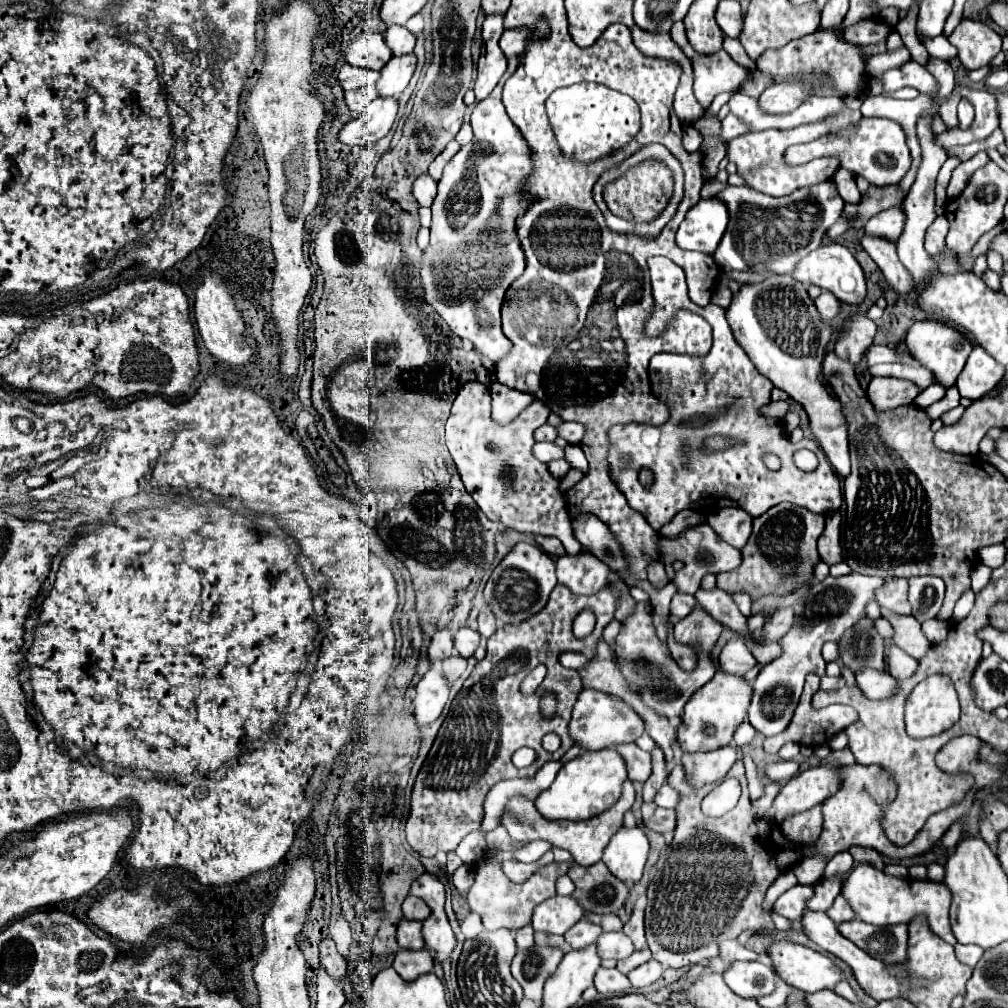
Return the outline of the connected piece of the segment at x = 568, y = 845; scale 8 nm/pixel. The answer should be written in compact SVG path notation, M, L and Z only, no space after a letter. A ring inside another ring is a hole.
M624 781L624 791L622 791L620 799L610 809L606 809L604 813L600 813L592 819L586 819L586 821L550 821L550 819L546 819L538 813L538 809L534 807L534 803L530 799L526 799L524 795L516 795L506 803L504 813L500 817L500 823L506 827L512 841L516 841L516 843L530 843L534 839L548 841L554 847L570 851L578 865L588 867L588 865L594 865L602 859L602 853L604 853L606 845L610 843L610 837L622 827L624 813L632 805L634 805L634 785L632 785L632 781Z

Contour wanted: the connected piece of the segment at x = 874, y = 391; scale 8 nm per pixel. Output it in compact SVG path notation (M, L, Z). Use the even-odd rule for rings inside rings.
M872 377L866 387L866 397L876 411L888 411L900 405L910 405L918 393L914 383L892 379L892 377Z

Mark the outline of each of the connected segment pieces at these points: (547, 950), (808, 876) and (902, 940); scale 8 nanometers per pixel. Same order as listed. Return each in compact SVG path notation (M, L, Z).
M530 947L520 949L512 959L512 975L522 985L524 995L528 999L540 1001L542 999L542 985L544 981L556 971L564 957L560 947Z
M804 857L802 861L798 861L794 865L794 875L798 877L798 883L802 885L812 885L816 883L818 879L822 879L824 875L824 867L826 867L828 859L824 857Z
M846 921L838 925L838 931L874 959L882 959L886 965L906 961L906 925L876 927L864 921Z

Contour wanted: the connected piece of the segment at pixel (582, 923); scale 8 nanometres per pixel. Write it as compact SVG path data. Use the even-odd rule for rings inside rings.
M582 917L574 927L570 927L570 931L564 935L564 939L572 949L584 949L584 947L592 945L600 933L602 933L600 925L592 923L588 917Z

